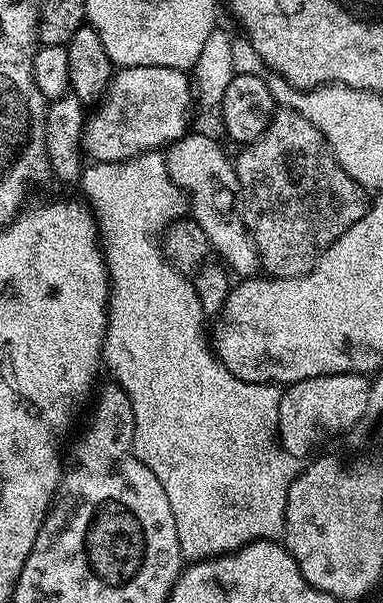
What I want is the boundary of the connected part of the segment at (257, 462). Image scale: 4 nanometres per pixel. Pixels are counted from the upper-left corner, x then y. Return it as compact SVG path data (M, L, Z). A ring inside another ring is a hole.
M158 152L139 154L137 158L129 158L126 162L94 162L87 165L82 172L81 186L83 194L81 197L85 199L90 209L93 210L94 217L98 219L100 245L106 255L106 268L110 276L112 291L106 311L106 335L102 345L102 360L105 369L110 369L110 374L114 377L111 379L117 386L124 388L128 400L132 400L132 416L134 417L132 449L145 466L152 468L156 480L160 480L160 484L164 484L164 492L168 492L168 504L172 504L172 516L176 516L176 536L180 540L183 559L218 558L222 554L230 554L233 550L238 550L241 546L247 546L250 542L281 539L286 532L288 513L286 501L289 486L300 471L300 460L289 454L278 441L278 413L282 390L269 382L245 382L232 376L232 372L224 368L224 364L214 354L211 343L208 341L207 327L206 330L202 327L204 315L193 281L171 264L160 245L159 238L166 227L187 213L187 195L183 194L176 183L171 180L166 171L166 159Z

